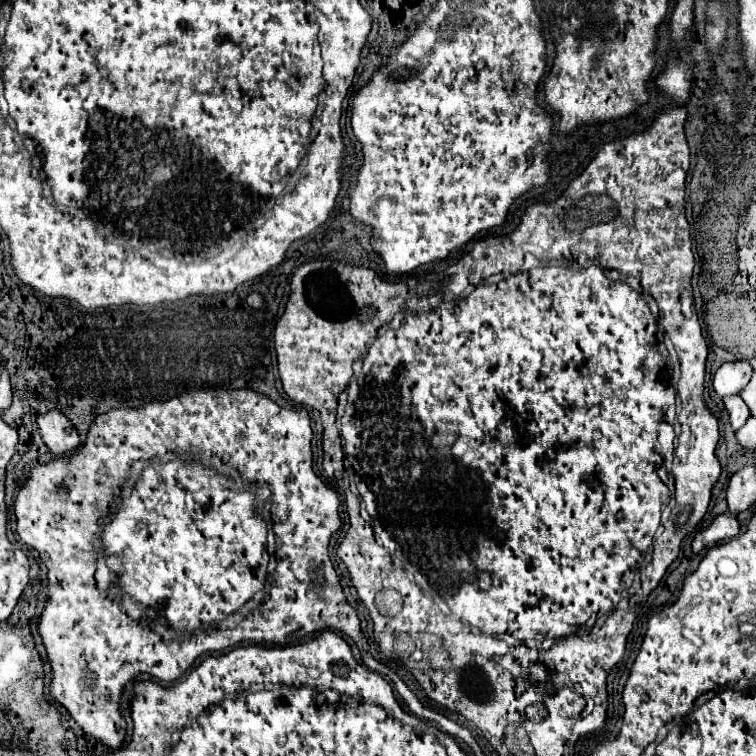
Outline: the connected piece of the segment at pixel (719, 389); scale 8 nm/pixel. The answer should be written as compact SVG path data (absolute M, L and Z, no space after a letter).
M737 360L737 362L725 362L719 366L719 370L713 376L713 388L715 394L725 398L731 394L739 394L745 386L747 380L751 378L751 364L747 360Z

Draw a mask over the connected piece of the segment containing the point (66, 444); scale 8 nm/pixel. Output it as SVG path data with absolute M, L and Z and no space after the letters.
M49 410L47 414L37 416L37 424L43 442L55 456L61 456L79 446L77 430L59 410Z

